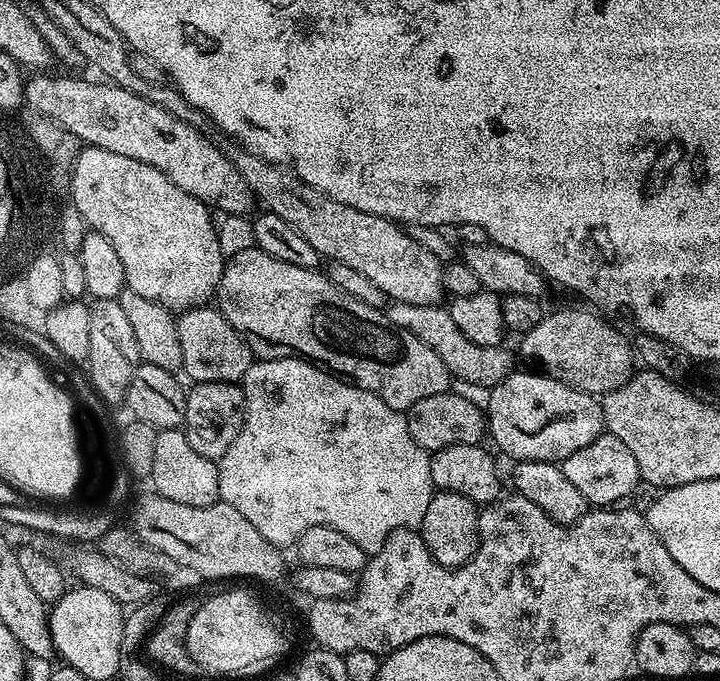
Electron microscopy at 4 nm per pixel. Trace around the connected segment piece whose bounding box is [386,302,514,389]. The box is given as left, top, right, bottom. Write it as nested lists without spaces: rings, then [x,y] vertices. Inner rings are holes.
[[[389,303],[386,308],[388,320],[402,330],[408,330],[418,338],[418,342],[426,342],[438,358],[446,366],[446,370],[462,382],[472,382],[475,385],[492,388],[498,382],[502,382],[514,371],[512,356],[507,352],[507,347],[501,346],[478,346],[478,342],[470,342],[462,330],[458,330],[458,325],[454,323],[454,318],[450,318],[447,307],[440,304],[430,306],[414,306],[413,304]]]

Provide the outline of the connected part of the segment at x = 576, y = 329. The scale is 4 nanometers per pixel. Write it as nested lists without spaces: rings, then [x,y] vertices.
[[[580,308],[549,311],[542,322],[534,326],[534,330],[519,337],[520,352],[526,359],[536,363],[533,365],[539,366],[556,380],[561,380],[566,386],[600,398],[605,392],[618,390],[618,386],[622,386],[632,377],[634,348],[630,340],[614,325],[604,321],[607,319],[603,315],[592,310],[587,311],[583,312]]]

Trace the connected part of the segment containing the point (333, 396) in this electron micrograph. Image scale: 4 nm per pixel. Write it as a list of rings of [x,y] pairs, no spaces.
[[[274,358],[273,360],[256,360],[250,366],[250,370],[246,370],[242,381],[244,389],[244,425],[238,434],[238,438],[234,438],[234,442],[230,442],[230,450],[226,450],[226,454],[222,454],[216,465],[218,470],[218,490],[220,491],[220,500],[225,504],[234,506],[234,510],[240,511],[250,523],[253,524],[254,530],[258,530],[258,534],[262,534],[262,538],[266,538],[268,544],[277,546],[295,545],[296,539],[302,534],[306,534],[306,530],[310,530],[310,526],[330,526],[334,530],[338,530],[342,534],[346,534],[346,538],[350,538],[350,542],[358,542],[358,546],[366,554],[371,554],[380,549],[389,534],[399,528],[419,529],[422,518],[426,518],[426,506],[430,506],[430,498],[434,494],[432,479],[430,478],[430,462],[432,461],[430,453],[422,450],[422,446],[418,446],[418,442],[414,442],[414,438],[410,438],[410,430],[408,429],[408,417],[404,412],[391,409],[381,398],[376,397],[369,390],[360,389],[357,384],[349,382],[347,379],[341,378],[332,372],[318,367],[317,364],[311,364],[308,360],[299,360],[298,358]]]

